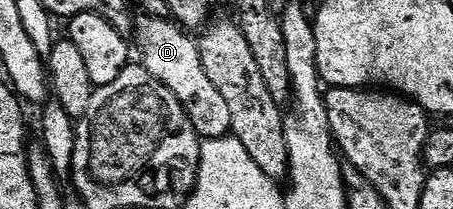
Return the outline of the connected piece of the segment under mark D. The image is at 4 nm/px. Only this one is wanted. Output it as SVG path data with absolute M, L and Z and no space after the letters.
M141 17L133 26L134 37L139 37L139 42L143 45L143 58L141 64L169 92L177 96L179 103L185 108L193 128L199 133L200 139L226 138L231 134L231 121L233 112L229 112L229 103L223 99L221 92L209 80L205 68L201 64L201 52L199 43L193 37L190 38L188 31L184 27L168 19Z

